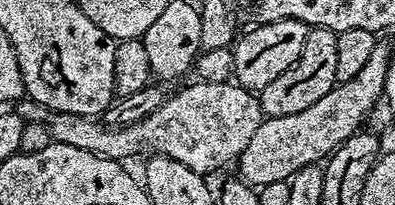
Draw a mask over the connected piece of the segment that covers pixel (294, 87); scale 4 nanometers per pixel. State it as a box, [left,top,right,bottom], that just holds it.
[260,28,337,117]

